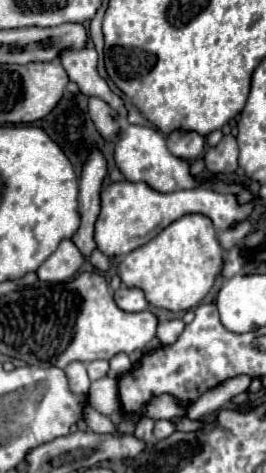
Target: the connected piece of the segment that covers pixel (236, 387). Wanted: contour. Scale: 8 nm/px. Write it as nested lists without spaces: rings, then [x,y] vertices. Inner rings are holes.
[[[248,375],[228,379],[226,383],[218,385],[216,389],[210,389],[204,395],[200,395],[200,399],[188,407],[186,417],[192,419],[192,421],[198,421],[198,419],[204,419],[212,413],[218,413],[224,407],[224,403],[228,403],[234,395],[244,393],[248,389],[248,385],[250,385]]]

